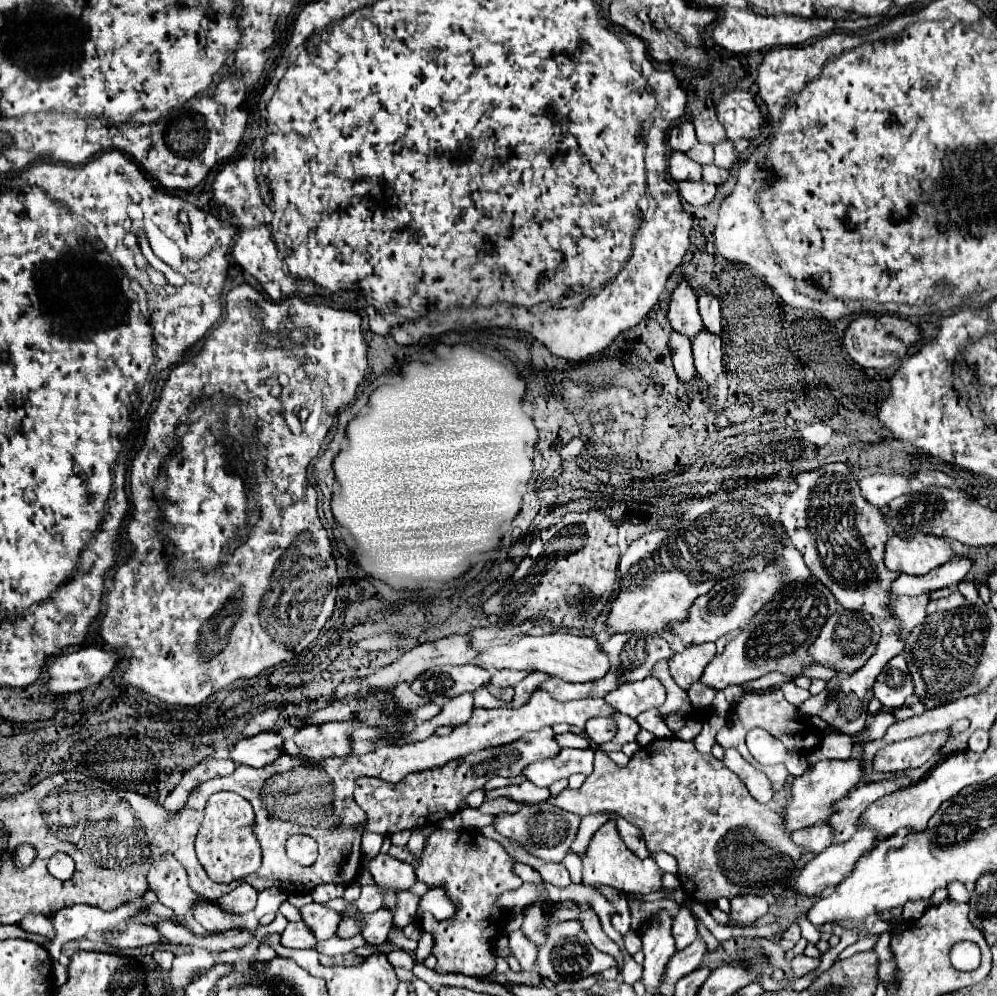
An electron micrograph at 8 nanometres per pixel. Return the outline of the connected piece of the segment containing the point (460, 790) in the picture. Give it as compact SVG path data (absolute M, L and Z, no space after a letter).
M546 727L538 733L526 733L526 737L520 737L510 745L498 745L494 749L484 749L482 753L470 753L470 757L462 757L458 761L448 761L442 765L442 769L410 773L398 783L388 783L376 777L360 777L356 781L354 801L366 813L366 825L362 827L362 833L390 835L404 829L434 825L444 817L458 813L464 797L474 789L482 789L492 775L516 777L528 763L554 757L558 749L560 747L554 741L554 731Z

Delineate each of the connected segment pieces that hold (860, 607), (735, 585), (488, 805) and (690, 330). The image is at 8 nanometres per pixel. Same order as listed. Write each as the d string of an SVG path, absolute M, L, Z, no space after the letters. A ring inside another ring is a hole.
M834 463L796 475L794 491L784 495L780 507L782 527L802 553L806 567L830 589L836 601L846 609L872 613L874 619L888 619L888 601L892 599L890 581L898 577L898 573L888 571L884 565L888 529L880 509L874 507L872 511L872 505L860 495L860 487L848 467Z
M776 561L770 563L766 569L762 571L744 571L744 573L736 573L728 579L722 579L720 583L716 583L706 595L698 597L694 601L694 605L690 607L690 617L684 623L674 623L674 633L678 637L682 637L682 641L686 645L692 643L708 643L708 641L716 641L736 629L740 629L744 623L748 623L766 603L770 603L774 599L774 595L782 589L780 583L780 571Z
M498 797L498 799L494 799L494 801L482 803L480 811L482 811L482 813L498 815L498 813L516 813L520 807L524 807L524 803L516 803L516 801L512 801L510 797Z
M686 281L672 293L670 309L668 309L668 319L674 327L674 331L682 333L690 341L704 329L700 313L698 313L698 303L694 291L686 285Z

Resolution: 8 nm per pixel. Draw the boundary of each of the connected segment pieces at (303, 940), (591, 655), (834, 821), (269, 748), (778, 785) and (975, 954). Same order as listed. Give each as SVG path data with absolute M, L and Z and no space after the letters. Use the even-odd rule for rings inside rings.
M302 921L288 923L286 929L280 933L280 945L288 949L314 949L316 937L310 933L310 929Z
M552 633L552 635L542 635L542 637L532 637L524 635L516 643L508 643L502 647L492 647L486 649L478 655L476 663L484 669L536 669L544 671L552 677L560 677L564 681L574 681L574 683L584 683L584 681L594 681L600 679L608 673L608 655L600 651L596 645L596 639L584 637L584 635L568 635L568 633Z
M898 775L898 777L882 779L882 781L876 781L876 783L864 783L856 791L852 791L850 797L838 801L836 813L828 821L834 827L834 843L848 841L858 831L858 817L876 799L882 799L884 795L890 795L898 789L908 789L910 785L914 785L912 777Z
M274 731L258 733L254 737L244 737L230 749L230 759L238 765L264 767L282 755L282 737Z
M754 763L754 767L760 769L760 771L764 771L770 777L774 791L780 791L784 787L784 783L788 779L788 771L784 767L760 767L758 763Z
M956 943L950 951L950 961L956 969L974 971L980 965L980 949L974 943Z

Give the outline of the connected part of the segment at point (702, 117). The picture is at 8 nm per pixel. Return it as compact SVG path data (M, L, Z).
M706 109L698 117L694 117L692 123L696 127L696 137L700 143L718 145L718 141L726 141L726 131L722 129L720 121L716 119L714 109Z

